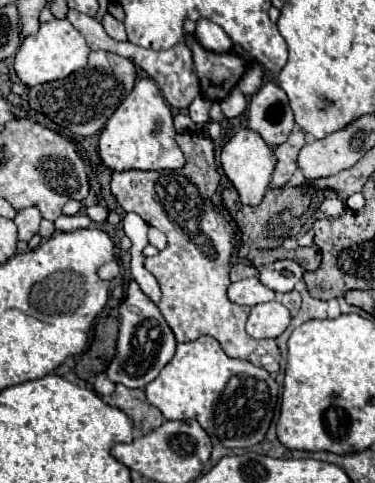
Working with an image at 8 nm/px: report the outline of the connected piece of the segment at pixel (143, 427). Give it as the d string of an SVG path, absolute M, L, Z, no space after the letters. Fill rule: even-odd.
M116 385L116 391L110 395L110 405L122 409L142 433L150 433L152 429L164 423L160 409L146 401L144 389L130 389L126 385Z

